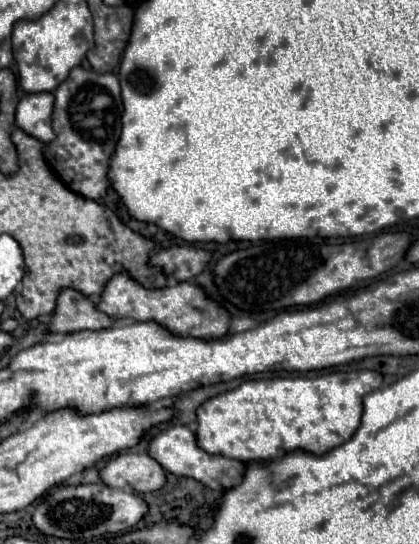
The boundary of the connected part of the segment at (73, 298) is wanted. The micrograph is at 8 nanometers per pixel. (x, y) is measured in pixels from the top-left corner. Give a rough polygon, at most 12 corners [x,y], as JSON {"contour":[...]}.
{"contour":[[64,288],[50,332],[110,328],[114,320],[74,288]]}

